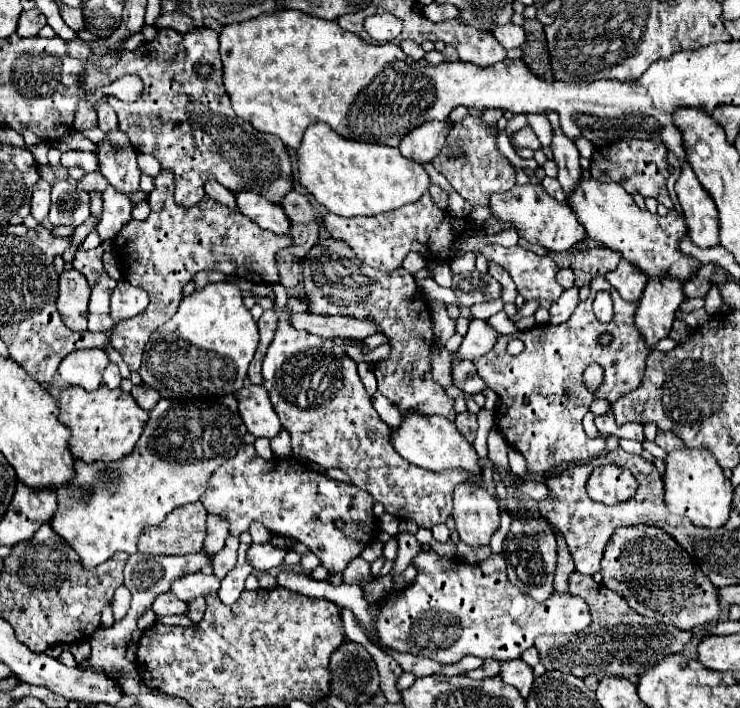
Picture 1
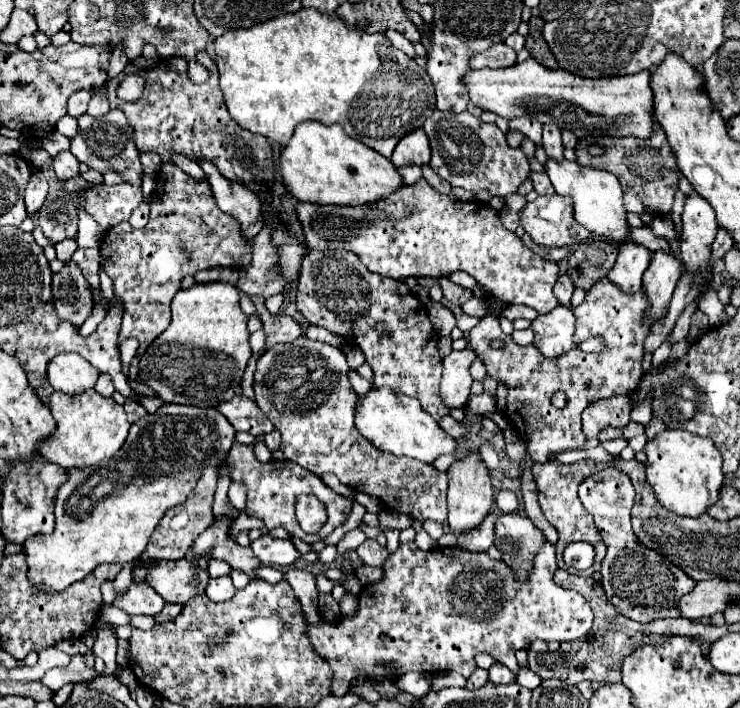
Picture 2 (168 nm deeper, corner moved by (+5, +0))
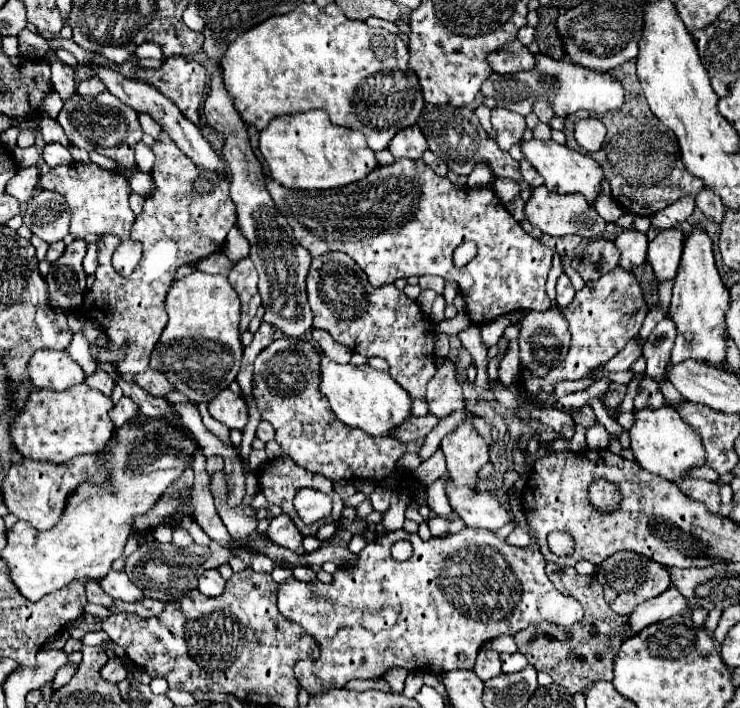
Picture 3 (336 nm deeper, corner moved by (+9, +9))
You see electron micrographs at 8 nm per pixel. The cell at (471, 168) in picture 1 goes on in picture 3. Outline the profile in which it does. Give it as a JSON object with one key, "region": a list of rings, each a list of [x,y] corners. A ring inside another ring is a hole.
{"region":[[[426,104],[422,108],[416,124],[422,130],[422,134],[426,136],[428,144],[430,144],[430,150],[434,154],[438,154],[448,164],[450,170],[468,176],[480,160],[488,160],[492,172],[498,178],[512,178],[516,182],[522,180],[518,162],[508,152],[502,152],[496,146],[496,142],[488,138],[488,134],[480,126],[478,116],[472,110],[468,110],[468,108],[452,108],[452,106],[432,106],[432,104]]]}

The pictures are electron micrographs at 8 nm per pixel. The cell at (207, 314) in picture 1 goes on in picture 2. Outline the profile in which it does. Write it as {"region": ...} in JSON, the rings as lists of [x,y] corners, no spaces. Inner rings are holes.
{"region":[[[196,283],[188,291],[178,291],[172,299],[172,323],[160,337],[156,337],[156,341],[152,341],[152,345],[140,357],[140,381],[166,403],[216,407],[218,403],[232,399],[252,355],[246,319],[248,317],[240,309],[238,289],[230,283]]]}

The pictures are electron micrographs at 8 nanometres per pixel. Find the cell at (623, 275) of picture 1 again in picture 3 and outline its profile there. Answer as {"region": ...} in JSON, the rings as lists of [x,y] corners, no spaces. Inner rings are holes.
{"region":[[[624,230],[622,234],[618,234],[614,244],[622,252],[622,258],[620,258],[620,266],[622,268],[632,270],[632,268],[636,268],[636,266],[646,262],[648,238],[642,232],[638,232],[638,230]]]}

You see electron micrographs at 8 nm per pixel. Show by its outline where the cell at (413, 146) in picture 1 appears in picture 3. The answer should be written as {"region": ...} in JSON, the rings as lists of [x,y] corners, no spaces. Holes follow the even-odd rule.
{"region":[[[410,126],[400,130],[388,146],[390,154],[394,158],[410,158],[410,160],[418,160],[422,158],[422,154],[428,150],[428,142],[424,140],[424,134],[420,132],[418,126]]]}

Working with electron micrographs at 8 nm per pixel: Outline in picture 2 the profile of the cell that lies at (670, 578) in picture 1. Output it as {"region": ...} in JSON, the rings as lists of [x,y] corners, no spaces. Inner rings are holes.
{"region":[[[606,467],[600,473],[594,473],[580,483],[580,489],[578,489],[580,501],[586,511],[594,517],[596,527],[602,535],[602,541],[608,547],[606,557],[602,561],[602,569],[600,569],[600,573],[602,573],[600,583],[606,591],[610,603],[628,619],[634,619],[638,623],[650,623],[650,621],[658,621],[658,619],[676,619],[676,617],[680,617],[680,609],[676,609],[676,601],[680,601],[680,597],[688,595],[696,583],[678,565],[672,565],[672,561],[668,561],[668,557],[654,553],[652,549],[648,549],[648,547],[640,545],[640,541],[636,541],[636,533],[631,525],[631,509],[635,494],[632,483],[628,481],[628,475],[620,473],[620,469],[616,469],[616,467]]]}

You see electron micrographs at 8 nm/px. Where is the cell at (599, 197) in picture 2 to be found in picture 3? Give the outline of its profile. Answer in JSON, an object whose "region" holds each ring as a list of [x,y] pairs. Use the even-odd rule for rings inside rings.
{"region":[[[528,140],[528,142],[520,142],[522,154],[524,158],[536,168],[536,172],[544,178],[544,184],[548,190],[558,192],[558,194],[572,194],[572,192],[580,192],[586,196],[586,200],[592,204],[596,194],[600,192],[600,182],[604,178],[602,168],[598,166],[596,160],[592,160],[588,154],[582,154],[578,150],[570,150],[568,146],[556,144],[554,140]]]}

